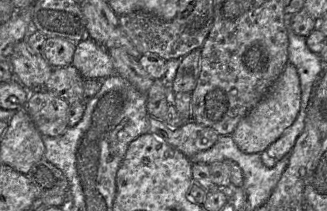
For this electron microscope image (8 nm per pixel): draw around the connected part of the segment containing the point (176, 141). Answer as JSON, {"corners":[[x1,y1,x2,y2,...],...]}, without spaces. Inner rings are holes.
{"corners":[[150,115,148,122,149,133,161,137,187,158,211,148,219,138,214,129,191,120,177,129,169,128,161,120]]}

